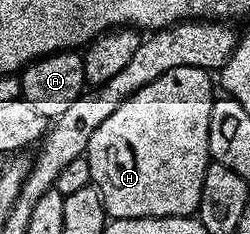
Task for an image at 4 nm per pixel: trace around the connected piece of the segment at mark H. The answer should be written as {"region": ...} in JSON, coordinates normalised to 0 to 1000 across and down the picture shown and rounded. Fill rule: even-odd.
{"region":[[[688,286],[688,303],[656,303],[656,321],[640,321],[608,355],[560,372],[560,389],[544,389],[544,406],[496,423],[496,440],[480,440],[480,457],[464,457],[464,479],[432,491],[432,509],[416,509],[416,526],[400,526],[400,543],[384,543],[336,667],[352,679],[360,769],[376,803],[408,838],[424,906],[444,932],[756,927],[788,915],[800,816],[816,799],[816,731],[848,697],[840,684],[840,632],[832,628],[832,526],[864,427],[864,393],[856,397],[856,363],[840,350],[840,329],[844,316],[800,286]]]}

